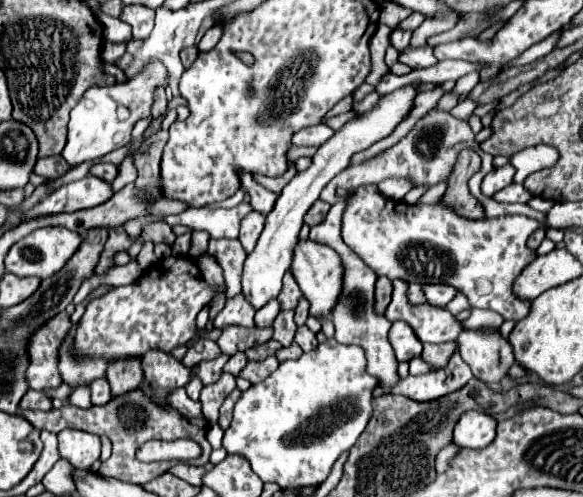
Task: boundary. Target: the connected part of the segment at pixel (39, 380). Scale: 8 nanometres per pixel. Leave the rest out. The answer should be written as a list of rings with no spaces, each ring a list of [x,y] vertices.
[[[66,312],[54,316],[38,334],[34,340],[30,340],[30,370],[28,370],[28,384],[34,390],[50,390],[58,388],[62,384],[62,376],[58,372],[58,350],[64,342],[68,330],[72,328],[72,322]]]

